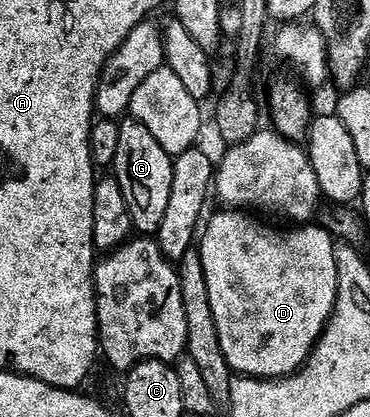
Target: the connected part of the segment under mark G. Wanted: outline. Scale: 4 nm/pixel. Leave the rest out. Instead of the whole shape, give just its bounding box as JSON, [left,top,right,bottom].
[115,118,174,234]

